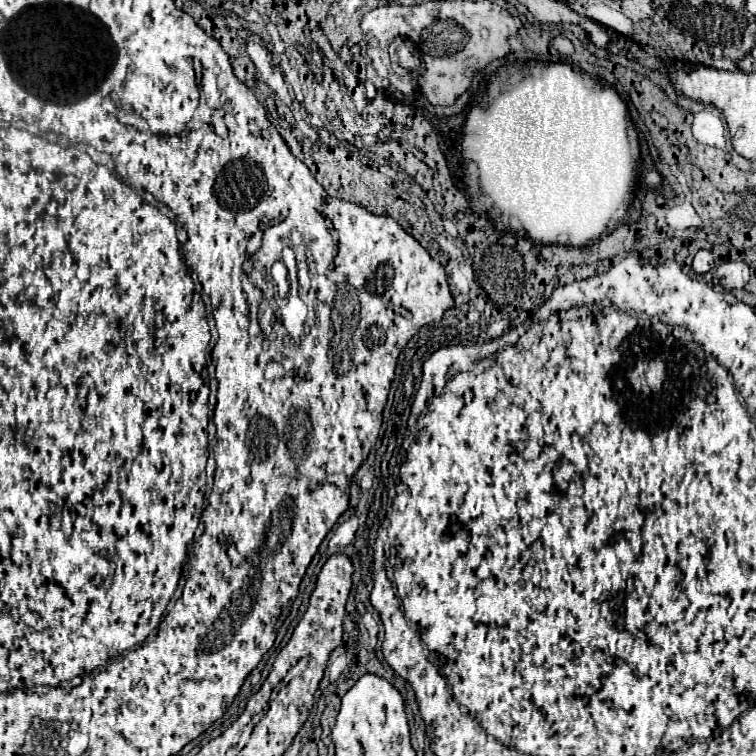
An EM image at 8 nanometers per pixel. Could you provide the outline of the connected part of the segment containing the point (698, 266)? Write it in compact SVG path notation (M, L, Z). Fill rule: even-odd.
M699 251L699 253L695 255L691 267L693 267L693 271L695 271L697 275L703 275L703 273L707 273L707 271L713 267L713 263L715 263L715 257L713 257L711 251Z

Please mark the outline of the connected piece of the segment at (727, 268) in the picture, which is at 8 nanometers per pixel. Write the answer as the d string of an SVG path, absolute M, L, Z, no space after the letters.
M727 261L717 269L717 279L723 289L739 291L749 281L749 267L745 261Z

